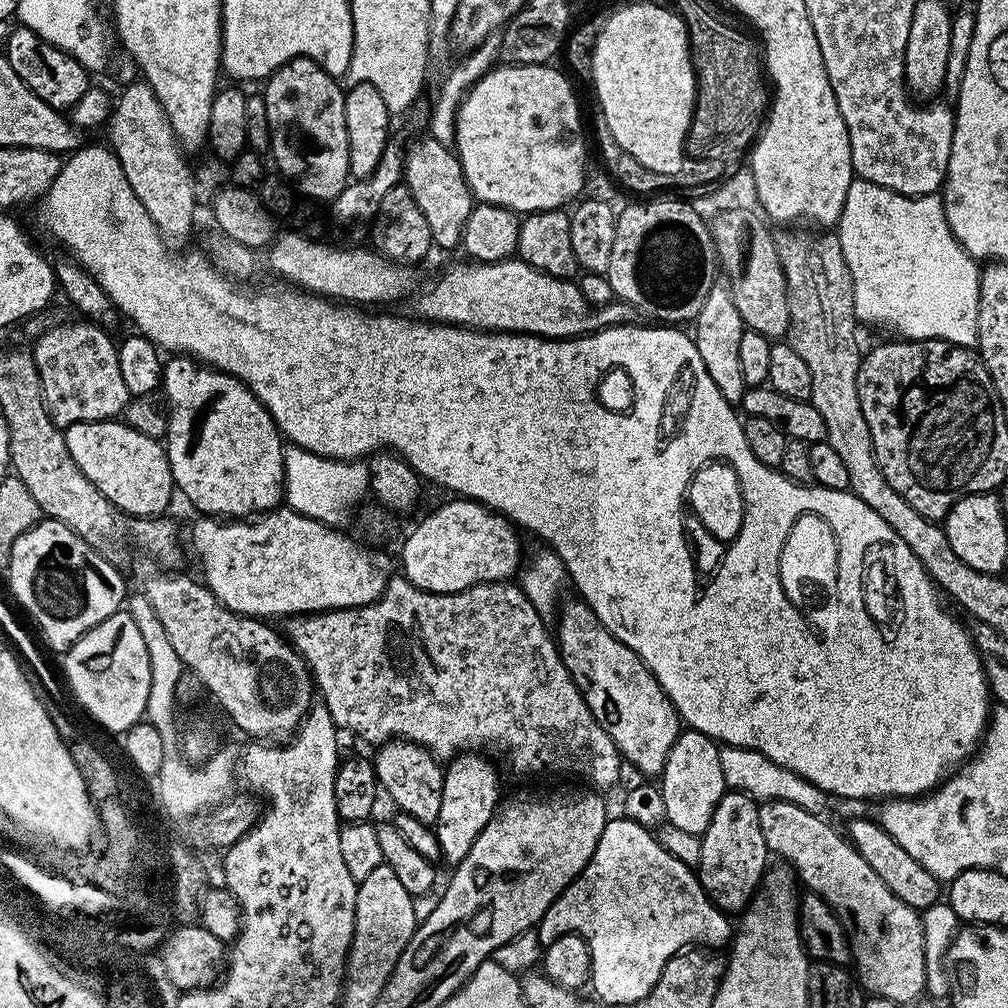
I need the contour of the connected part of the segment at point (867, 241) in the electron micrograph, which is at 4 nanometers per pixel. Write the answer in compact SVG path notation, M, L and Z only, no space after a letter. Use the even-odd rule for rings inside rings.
M853 179L850 190L846 190L838 235L842 258L846 258L854 286L857 321L889 324L900 331L897 333L901 337L910 340L945 340L963 348L972 348L976 344L982 268L954 238L939 195L903 196L882 186L874 186L874 182Z

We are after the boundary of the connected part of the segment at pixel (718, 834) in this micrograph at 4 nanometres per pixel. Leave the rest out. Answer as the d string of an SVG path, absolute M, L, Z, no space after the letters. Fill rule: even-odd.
M725 791L724 797L718 802L706 830L699 837L698 875L704 893L712 899L713 904L725 914L743 913L752 903L761 887L765 872L770 867L770 853L766 846L766 838L762 834L762 825L758 823L760 804L745 792Z

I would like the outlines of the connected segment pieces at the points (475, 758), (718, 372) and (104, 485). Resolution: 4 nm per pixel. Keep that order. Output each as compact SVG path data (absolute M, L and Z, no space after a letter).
M464 750L461 751L459 754L451 757L450 763L443 769L444 771L444 785L442 786L442 792L441 792L441 809L438 811L437 820L434 825L434 831L437 836L438 840L438 846L440 847L440 855L442 857L443 862L449 864L449 866L455 866L459 864L460 860L466 856L468 853L468 850L472 843L476 841L476 838L478 834L481 832L481 830L489 823L489 821L492 820L492 817L494 813L497 811L498 803L496 804L496 799L499 798L500 792L498 789L496 789L496 768L494 765L491 764L490 761L487 760L484 756L479 756L479 751L476 750Z
M716 282L706 300L701 312L694 321L694 339L698 354L702 354L702 362L706 365L706 374L714 378L714 386L722 390L722 398L734 406L739 405L744 396L746 385L742 378L742 365L738 359L738 350L742 343L742 334L746 331L744 320L738 314L738 306L734 306L732 289L727 283Z
M115 419L90 424L71 424L63 429L70 458L78 462L78 470L98 486L100 493L121 512L137 516L164 516L174 496L172 471L165 445L160 440L128 427Z

